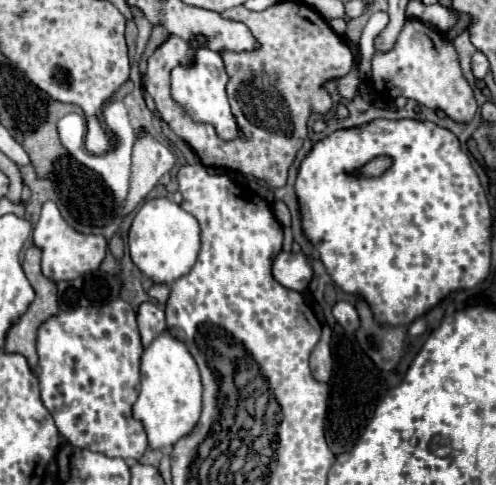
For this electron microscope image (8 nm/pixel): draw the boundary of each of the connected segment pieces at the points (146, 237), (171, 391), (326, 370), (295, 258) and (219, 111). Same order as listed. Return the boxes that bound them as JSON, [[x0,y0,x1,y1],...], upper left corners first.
[[128,198,200,284],[134,330,202,448],[310,326,332,382],[272,252,314,292],[172,36,244,142]]

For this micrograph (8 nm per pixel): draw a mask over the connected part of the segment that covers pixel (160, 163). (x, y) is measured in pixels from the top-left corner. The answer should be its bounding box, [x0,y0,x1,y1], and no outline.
[120,132,176,216]

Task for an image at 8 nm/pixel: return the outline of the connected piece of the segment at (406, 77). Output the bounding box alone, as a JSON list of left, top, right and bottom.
[372,18,476,122]

